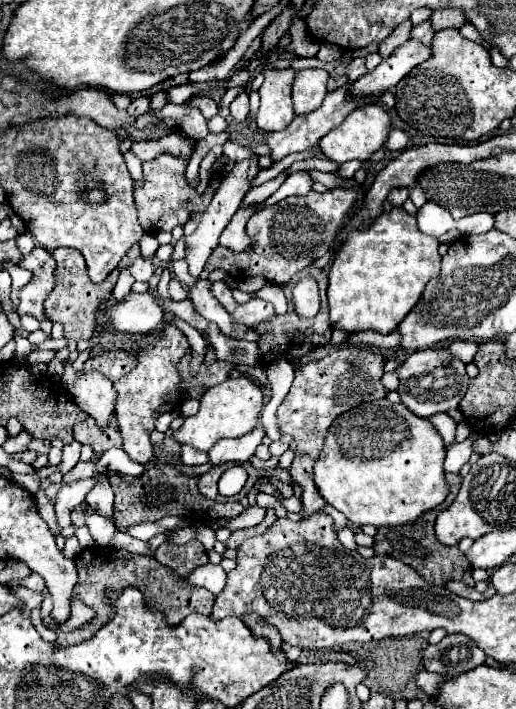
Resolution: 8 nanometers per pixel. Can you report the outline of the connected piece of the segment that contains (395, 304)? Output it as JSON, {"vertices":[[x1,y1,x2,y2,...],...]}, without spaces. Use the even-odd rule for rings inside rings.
{"vertices":[[404,208,382,212,372,226,354,230,348,236,330,266,330,322,346,332,376,330,390,334,418,304,428,280,438,274,438,240,422,234,416,226,416,216,406,214]]}

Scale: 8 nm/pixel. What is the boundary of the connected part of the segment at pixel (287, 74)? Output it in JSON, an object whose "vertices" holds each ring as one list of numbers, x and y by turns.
{"vertices":[[268,70,266,80,260,86,260,108,256,112,256,126,262,132,284,130,294,118,292,108,292,84,296,70]]}

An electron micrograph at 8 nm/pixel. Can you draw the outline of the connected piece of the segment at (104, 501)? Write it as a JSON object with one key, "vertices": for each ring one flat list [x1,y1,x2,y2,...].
{"vertices":[[96,474,94,477,98,482,96,483,96,486,88,492,86,502,88,502,88,504,92,504,92,506,96,506,96,508,98,508,98,512,100,512,104,518,112,520,114,492,110,486,108,478,104,474]]}

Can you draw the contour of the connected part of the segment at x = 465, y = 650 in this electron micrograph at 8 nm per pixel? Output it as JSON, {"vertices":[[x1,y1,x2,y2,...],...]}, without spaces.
{"vertices":[[450,634,424,650,424,668,446,676,456,676,484,664,486,654,478,644,464,634]]}

